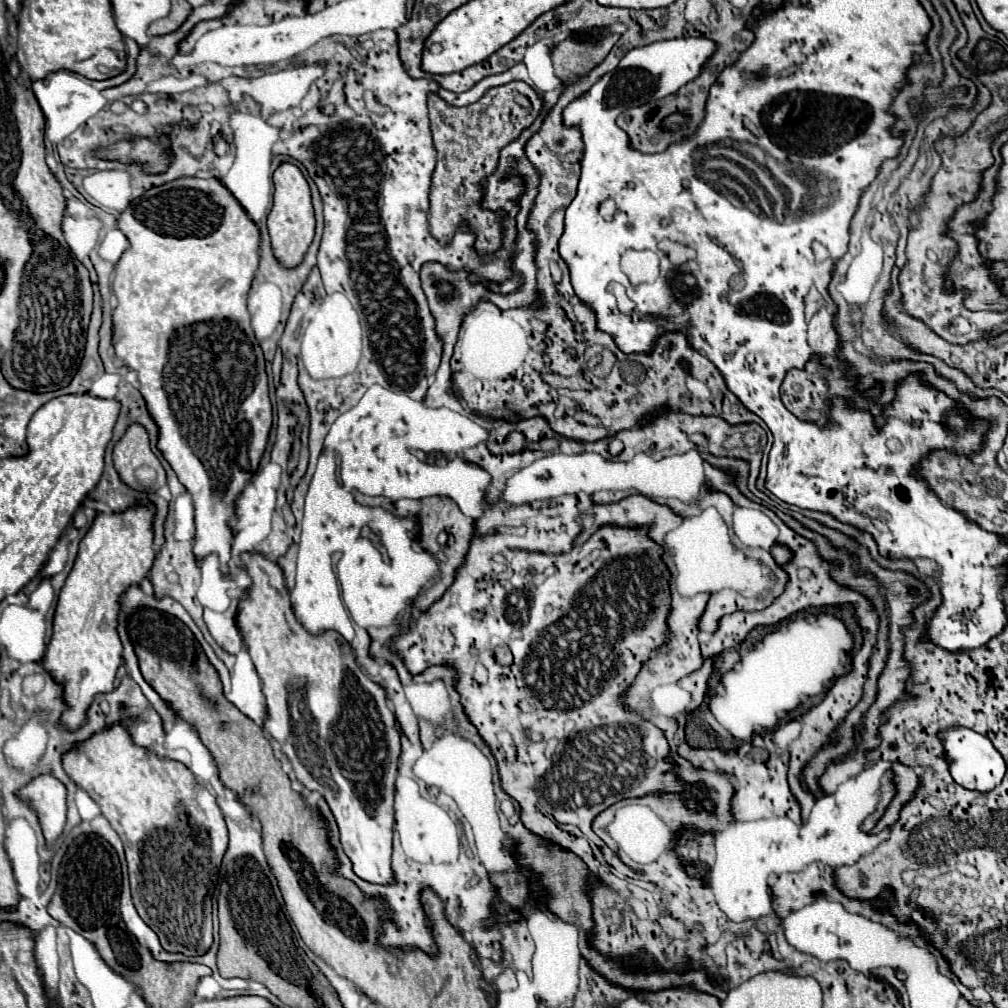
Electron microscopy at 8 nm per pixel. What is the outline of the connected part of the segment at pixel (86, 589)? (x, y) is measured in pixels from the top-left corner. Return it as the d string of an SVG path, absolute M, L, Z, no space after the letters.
M139 506L121 514L97 514L79 544L75 564L59 592L53 634L41 664L63 686L67 710L61 714L61 724L69 732L75 732L87 722L87 710L97 694L113 690L123 652L117 636L119 594L131 584L139 584L153 566L157 556L153 550L153 512L153 506Z

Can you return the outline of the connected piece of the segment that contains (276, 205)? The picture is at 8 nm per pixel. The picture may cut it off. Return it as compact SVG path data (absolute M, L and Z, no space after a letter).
M285 162L275 170L273 182L275 182L275 202L273 202L273 210L269 214L269 220L267 220L267 228L269 228L275 256L287 268L293 268L303 260L303 256L313 240L313 234L315 234L315 216L313 216L313 206L311 206L311 192L309 192L309 184L303 178L301 170L291 162Z

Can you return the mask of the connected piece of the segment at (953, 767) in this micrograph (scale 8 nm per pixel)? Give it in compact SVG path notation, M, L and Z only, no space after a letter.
M951 726L947 730L941 730L939 740L943 744L943 758L949 764L949 772L951 778L967 788L967 790L977 790L977 792L989 792L993 790L1005 776L1005 760L1003 756L997 752L997 748L991 744L991 740L987 740L987 736L969 730L965 726Z

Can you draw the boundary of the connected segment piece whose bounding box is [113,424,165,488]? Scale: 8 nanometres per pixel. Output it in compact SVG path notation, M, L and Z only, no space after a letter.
M131 424L125 432L125 436L117 442L113 450L113 464L115 470L119 472L121 480L129 488L137 488L135 480L135 470L139 466L151 466L157 472L157 482L155 488L161 488L165 484L165 470L157 456L151 452L149 446L149 436L147 430L141 424Z

